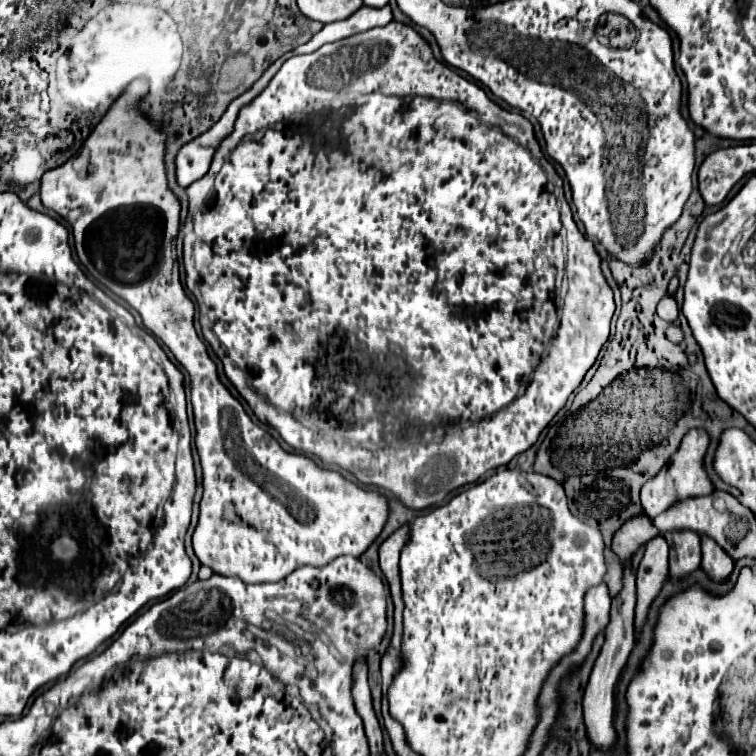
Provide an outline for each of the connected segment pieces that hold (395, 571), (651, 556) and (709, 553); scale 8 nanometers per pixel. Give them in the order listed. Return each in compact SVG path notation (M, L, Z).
M408 523L402 525L380 545L380 567L390 583L390 593L392 593L394 605L402 605L398 559L400 559L400 551L404 549L404 543L408 543L408 527L410 527Z
M650 539L646 553L636 573L638 603L636 603L636 629L640 631L650 603L656 599L664 579L668 575L668 545L664 539Z
M700 535L702 541L702 569L712 577L714 581L726 581L732 573L734 561L728 557L724 549L714 539L708 539L708 535Z

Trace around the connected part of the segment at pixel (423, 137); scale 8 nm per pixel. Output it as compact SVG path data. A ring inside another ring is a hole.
M390 21L384 27L376 27L376 29L352 35L348 39L340 39L340 41L322 45L318 51L314 51L310 55L290 57L280 67L280 71L274 75L274 79L268 83L268 87L250 105L246 105L240 111L240 117L238 117L236 127L234 127L234 133L228 139L224 139L224 143L216 150L216 157L213 157L208 171L210 173L207 173L202 179L195 181L186 189L189 204L187 219L183 226L183 262L186 272L186 288L192 293L198 305L201 325L204 324L204 321L212 321L212 329L214 329L216 337L226 347L226 351L228 351L228 355L230 355L230 359L233 362L226 365L226 369L228 369L226 375L234 383L238 393L248 401L248 405L254 411L254 415L258 417L258 421L268 423L270 427L274 427L280 433L280 437L292 449L296 449L300 453L306 453L306 455L316 455L324 463L340 465L342 469L346 469L352 475L356 475L356 479L360 483L388 489L412 509L426 509L426 507L442 503L446 499L446 495L452 493L454 489L458 489L462 485L468 485L468 483L476 483L490 469L498 469L502 465L508 465L518 453L524 453L526 449L530 449L538 441L538 437L546 429L546 425L566 405L570 393L582 383L586 371L594 365L602 345L606 343L608 333L610 333L610 319L614 315L614 299L612 299L612 289L608 287L608 283L606 283L606 279L602 275L600 255L598 255L594 243L590 239L586 239L586 236L577 229L564 193L554 195L554 191L548 187L548 177L546 177L544 169L534 161L532 151L528 149L528 145L538 145L536 137L534 137L534 127L532 127L532 123L528 119L524 119L520 113L510 113L510 111L504 111L502 107L498 107L476 83L460 77L458 73L454 73L454 70L448 68L447 65L440 63L432 55L430 45L426 43L426 39L420 33L416 33L410 25L404 25L404 23L398 23L398 21ZM558 291L560 300L558 317L556 317L556 307L552 307L552 301L556 301Z

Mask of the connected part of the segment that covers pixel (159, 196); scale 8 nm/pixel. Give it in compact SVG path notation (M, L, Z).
M138 79L138 81L132 81L124 93L116 99L116 103L110 107L110 111L104 115L104 119L96 125L96 129L90 133L90 137L84 141L84 147L88 147L90 151L90 169L88 169L88 175L80 175L72 161L66 161L64 165L56 167L56 169L50 169L42 175L42 181L40 181L40 197L42 197L42 205L46 209L52 209L56 211L58 215L62 215L70 225L72 225L72 233L74 233L74 243L76 243L76 255L80 259L80 263L88 269L88 273L100 281L102 285L106 285L114 295L122 297L130 307L134 307L146 329L152 331L172 353L174 357L178 359L178 363L188 371L190 379L192 379L192 407L194 407L194 423L196 423L196 449L198 449L198 455L200 455L200 463L202 463L202 471L204 471L204 497L202 497L202 503L200 503L200 521L194 529L194 535L192 535L192 547L194 547L194 553L196 557L200 559L202 565L210 567L214 573L218 575L224 575L224 577L240 577L244 583L270 583L270 581L280 581L284 577L288 577L294 569L302 567L302 565L312 565L312 567L322 567L322 565L328 565L332 559L340 557L340 555L352 555L352 557L360 557L372 543L374 539L382 533L386 521L388 521L388 513L390 513L390 507L388 507L388 499L384 495L380 495L378 491L366 491L362 487L358 487L356 483L344 479L338 471L330 471L330 469L322 469L318 467L310 457L306 455L300 455L300 453L286 453L280 443L270 435L266 433L264 429L260 429L244 411L242 403L232 397L232 393L220 383L218 379L218 373L216 373L216 365L214 361L208 357L208 351L206 351L206 345L200 341L196 329L194 329L194 303L190 301L190 297L184 293L182 289L182 283L180 283L180 271L178 271L178 259L176 259L176 239L178 239L178 231L180 231L180 201L178 197L170 191L168 187L168 177L166 177L166 163L164 163L164 155L166 155L166 147L164 147L164 139L168 139L168 135L164 135L162 127L158 125L152 125L150 119L140 111L140 101L148 95L148 81L144 79Z

